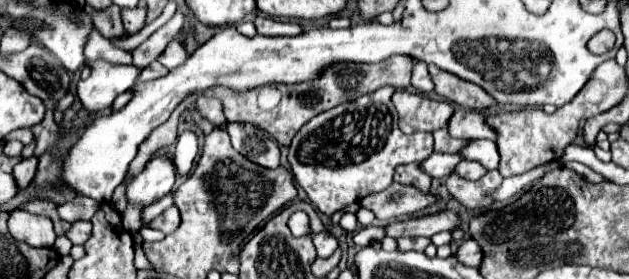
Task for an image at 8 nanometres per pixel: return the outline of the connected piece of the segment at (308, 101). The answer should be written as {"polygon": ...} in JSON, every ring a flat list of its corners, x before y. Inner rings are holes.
{"polygon":[[391,55,389,59,377,63,377,65,369,65,369,63,343,63,341,67,329,67,329,71,325,71,325,75,321,75,321,79,317,81,309,81,309,83,299,83,299,85,267,85,265,89,255,87,251,91,243,91,243,93,235,93,235,91,225,91,223,87,213,87,209,91,205,91,203,95,207,97,217,97,223,103,223,111,225,111,225,119,229,121,245,121,245,123,253,123,261,129,265,129,267,133,271,133,279,145,289,145,291,139,295,137,295,133,313,117,319,115,331,107,337,107,341,103,353,101,357,95,365,95,369,91,375,91,377,87,383,85,391,85,395,89,405,89,411,85,409,73,413,71,413,61,409,61,409,55],[261,91,279,91,277,93,277,101,273,105,267,105,265,101,261,101,265,95,261,95]]}

